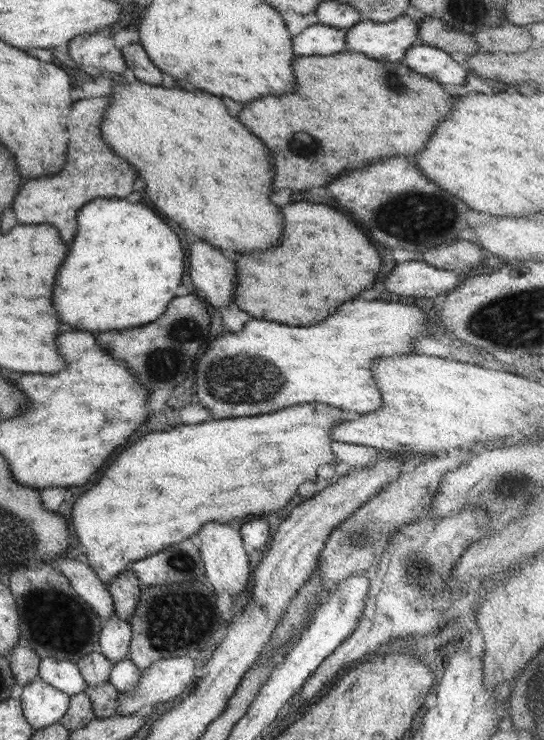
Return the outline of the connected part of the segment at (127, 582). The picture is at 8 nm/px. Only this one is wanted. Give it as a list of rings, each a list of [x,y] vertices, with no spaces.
[[[131,568],[126,569],[114,577],[107,584],[107,588],[114,600],[116,615],[121,620],[129,622],[136,611],[136,605],[138,605],[138,599],[140,599],[140,593],[143,589],[136,573]]]

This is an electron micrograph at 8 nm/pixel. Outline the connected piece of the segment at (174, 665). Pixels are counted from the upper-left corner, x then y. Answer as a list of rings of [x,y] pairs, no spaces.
[[[175,657],[163,659],[141,671],[138,685],[131,692],[120,693],[118,696],[118,715],[126,716],[135,714],[150,704],[160,702],[174,702],[183,697],[191,689],[196,678],[196,666],[194,661],[187,657]]]

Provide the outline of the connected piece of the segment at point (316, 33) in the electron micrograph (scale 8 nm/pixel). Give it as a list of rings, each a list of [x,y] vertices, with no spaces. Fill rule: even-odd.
[[[321,23],[310,25],[292,38],[292,50],[298,56],[330,56],[342,52],[347,50],[346,31]]]

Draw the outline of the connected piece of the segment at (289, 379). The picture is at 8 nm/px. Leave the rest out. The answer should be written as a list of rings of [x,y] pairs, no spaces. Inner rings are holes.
[[[354,300],[354,302],[344,302],[342,306],[338,306],[338,310],[334,310],[334,314],[330,314],[326,320],[306,328],[306,326],[282,326],[282,324],[276,324],[276,322],[266,322],[266,320],[250,320],[246,322],[246,328],[238,334],[222,334],[222,336],[216,336],[210,346],[206,348],[206,352],[199,356],[196,366],[196,382],[194,382],[194,394],[198,396],[200,404],[210,410],[212,419],[216,418],[242,418],[250,415],[262,415],[268,414],[268,412],[282,410],[287,406],[299,405],[300,403],[322,403],[328,406],[334,406],[334,408],[340,408],[340,410],[350,412],[359,412],[361,414],[372,413],[378,408],[382,407],[382,394],[378,390],[378,384],[374,380],[374,370],[370,370],[372,361],[380,357],[394,357],[402,356],[404,354],[410,354],[414,352],[414,341],[418,340],[418,337],[422,335],[430,335],[430,332],[434,334],[436,332],[436,326],[428,328],[427,324],[430,323],[427,320],[426,314],[414,306],[406,306],[406,304],[396,304],[396,302],[382,302],[382,300]]]

